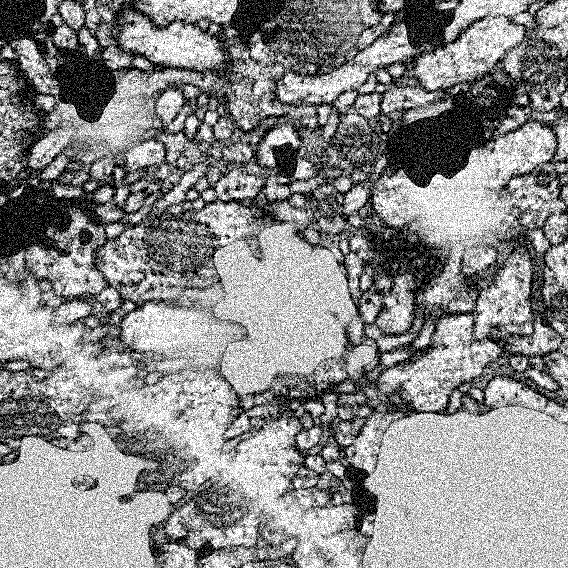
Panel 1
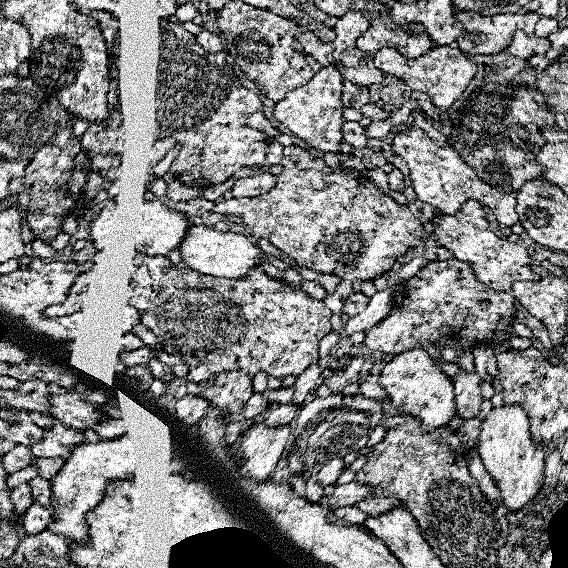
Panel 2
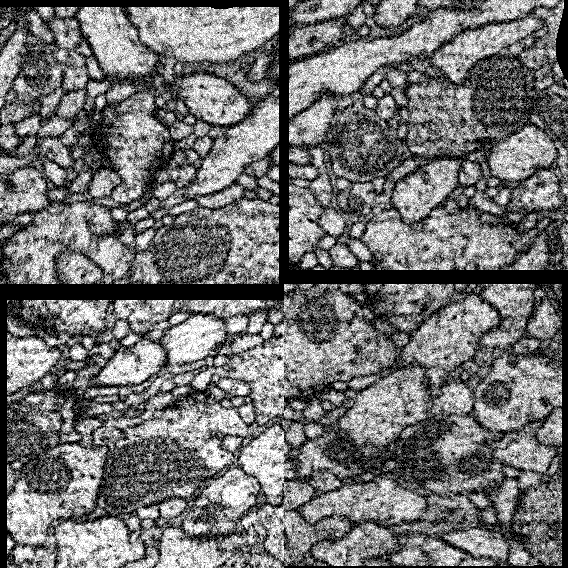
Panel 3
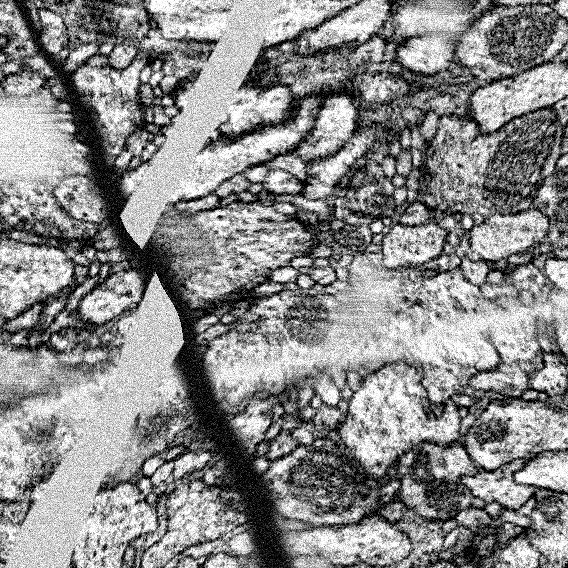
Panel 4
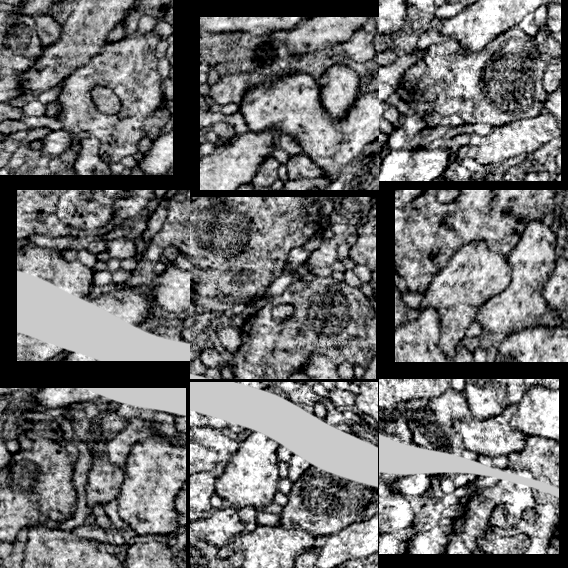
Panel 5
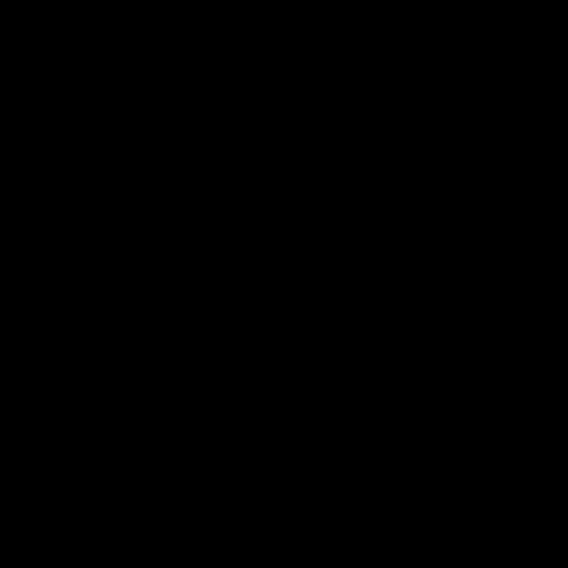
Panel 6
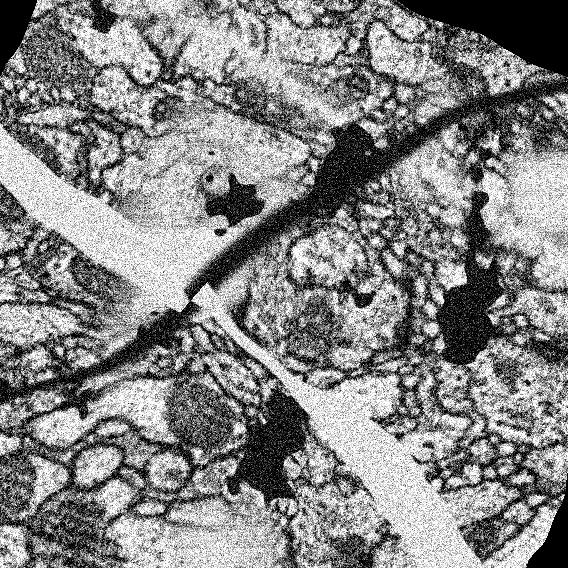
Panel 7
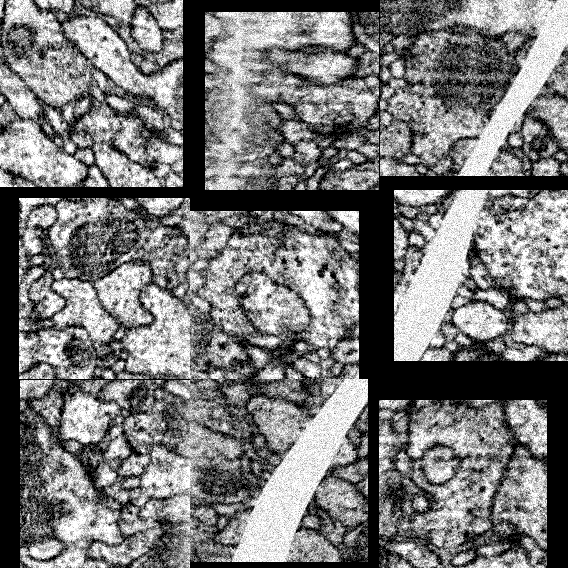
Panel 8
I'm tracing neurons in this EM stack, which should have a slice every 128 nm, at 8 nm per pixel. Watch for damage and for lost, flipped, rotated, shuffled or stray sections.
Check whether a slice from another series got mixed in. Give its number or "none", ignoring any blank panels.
none

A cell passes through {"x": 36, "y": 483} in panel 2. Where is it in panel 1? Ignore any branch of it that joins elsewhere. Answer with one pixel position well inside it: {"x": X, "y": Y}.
{"x": 92, "y": 16}

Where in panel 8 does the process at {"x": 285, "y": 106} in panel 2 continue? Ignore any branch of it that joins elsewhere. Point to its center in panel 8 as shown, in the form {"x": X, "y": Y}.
{"x": 288, "y": 429}

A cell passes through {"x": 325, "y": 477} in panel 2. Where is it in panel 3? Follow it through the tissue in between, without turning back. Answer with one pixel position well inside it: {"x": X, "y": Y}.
{"x": 388, "y": 107}

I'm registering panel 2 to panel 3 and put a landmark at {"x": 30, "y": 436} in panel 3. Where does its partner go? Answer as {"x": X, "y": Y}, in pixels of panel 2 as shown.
{"x": 29, "y": 122}

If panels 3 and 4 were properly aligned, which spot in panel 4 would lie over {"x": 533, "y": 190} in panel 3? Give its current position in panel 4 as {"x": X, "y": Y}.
{"x": 515, "y": 277}

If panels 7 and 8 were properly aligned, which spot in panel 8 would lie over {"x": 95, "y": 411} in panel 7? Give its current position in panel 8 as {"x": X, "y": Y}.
{"x": 123, "y": 70}

